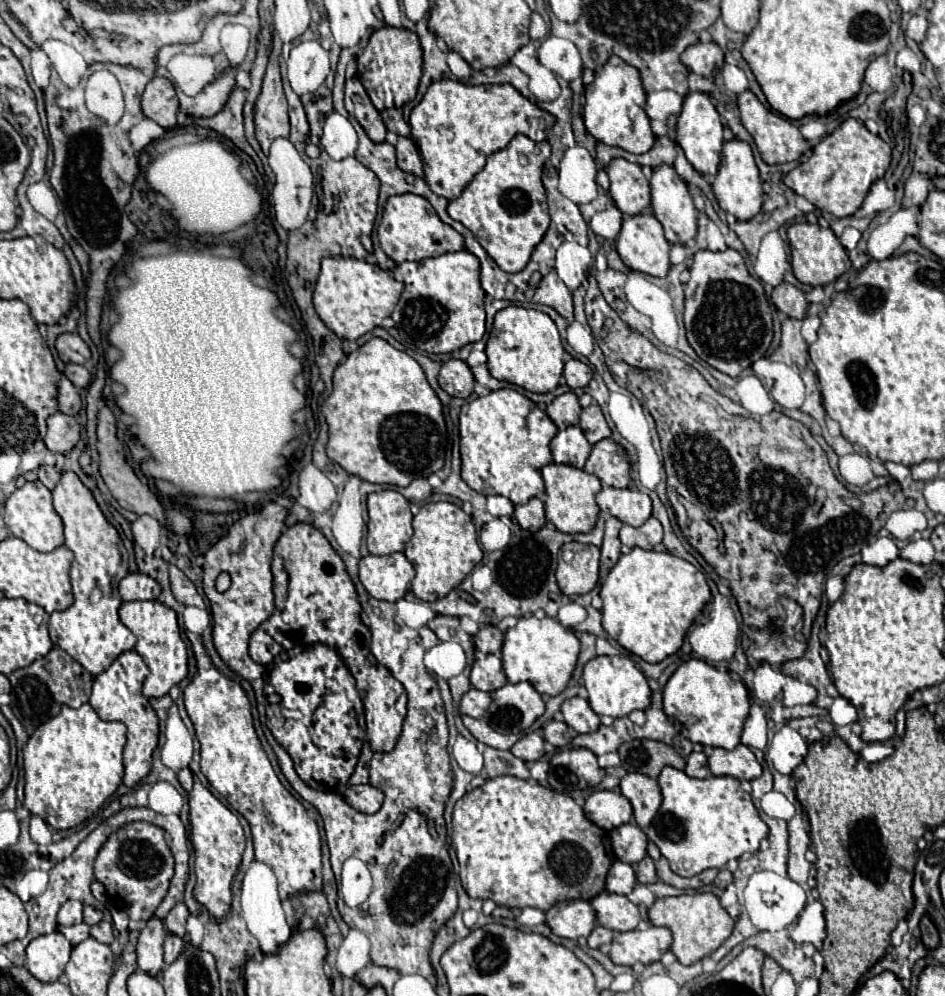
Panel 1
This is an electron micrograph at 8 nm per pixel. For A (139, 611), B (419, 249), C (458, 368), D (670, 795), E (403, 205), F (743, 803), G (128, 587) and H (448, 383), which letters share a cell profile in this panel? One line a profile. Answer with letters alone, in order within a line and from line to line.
A
B E
C H
D F
G

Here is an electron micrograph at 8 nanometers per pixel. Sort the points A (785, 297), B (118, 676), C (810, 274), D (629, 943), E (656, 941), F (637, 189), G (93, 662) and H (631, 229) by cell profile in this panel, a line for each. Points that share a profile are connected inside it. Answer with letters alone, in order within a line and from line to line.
A
B
C
D E
F
G
H

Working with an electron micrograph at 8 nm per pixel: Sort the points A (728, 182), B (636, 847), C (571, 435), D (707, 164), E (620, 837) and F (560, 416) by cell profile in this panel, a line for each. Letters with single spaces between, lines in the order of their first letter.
A
B E
C
D
F

